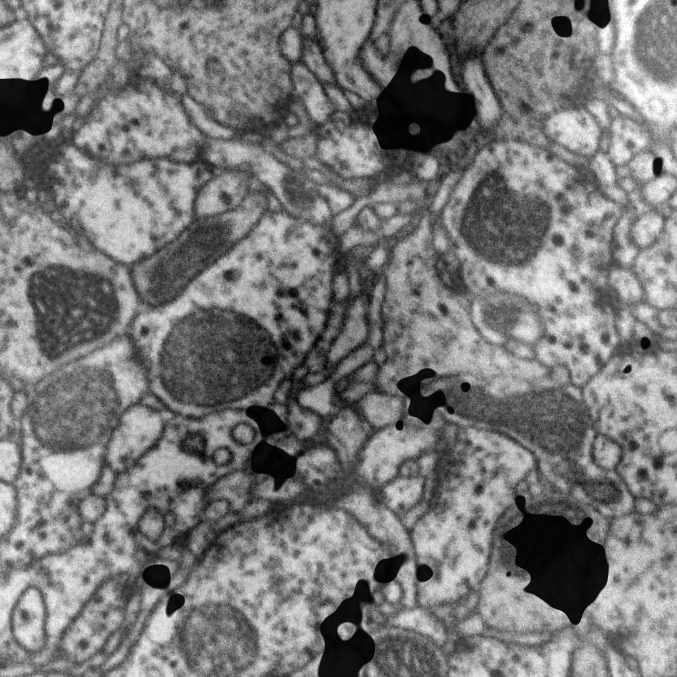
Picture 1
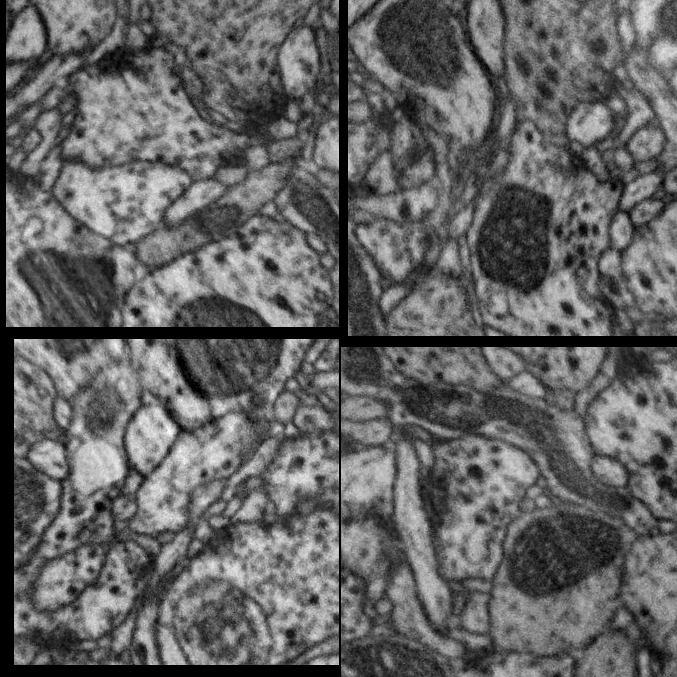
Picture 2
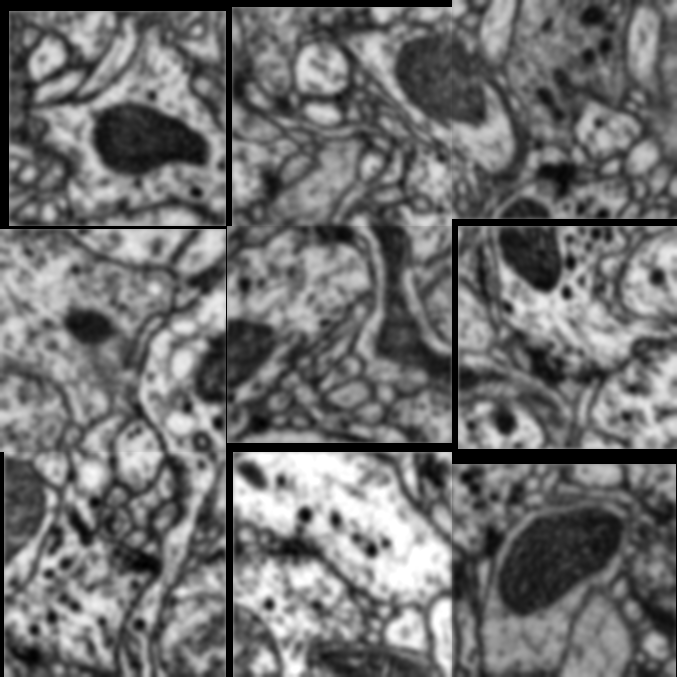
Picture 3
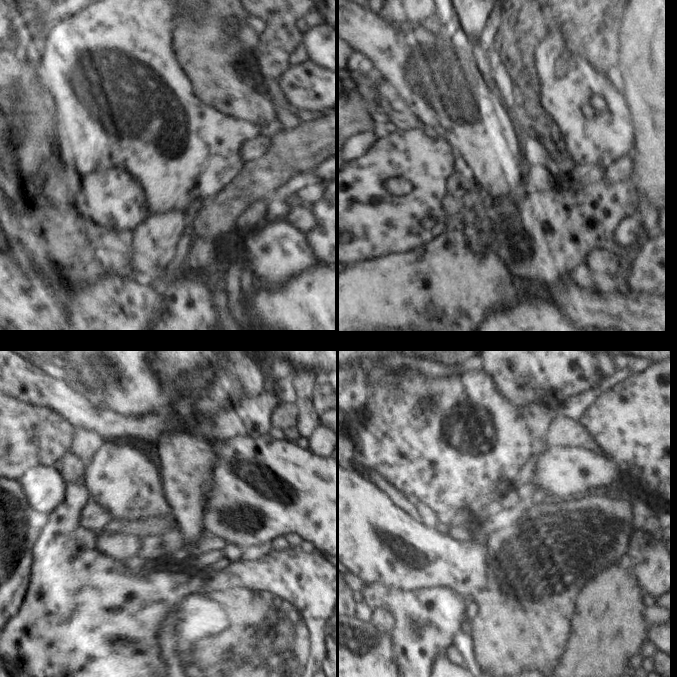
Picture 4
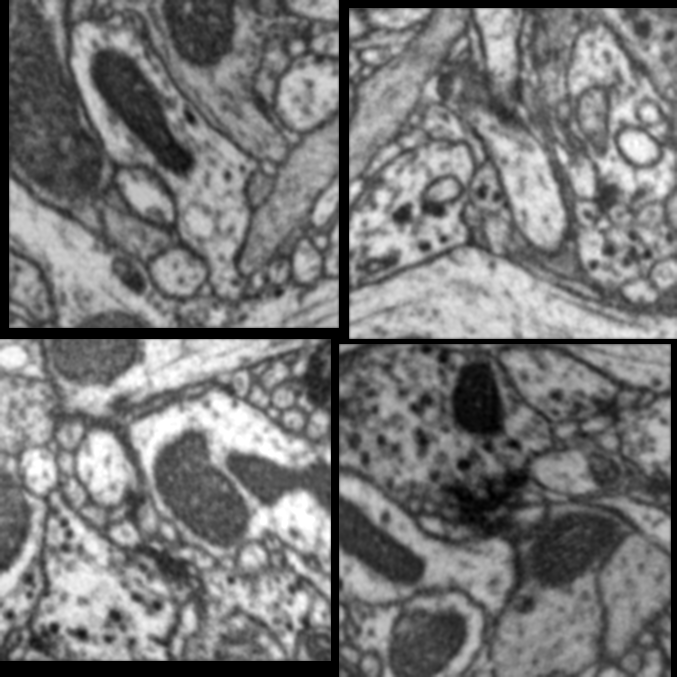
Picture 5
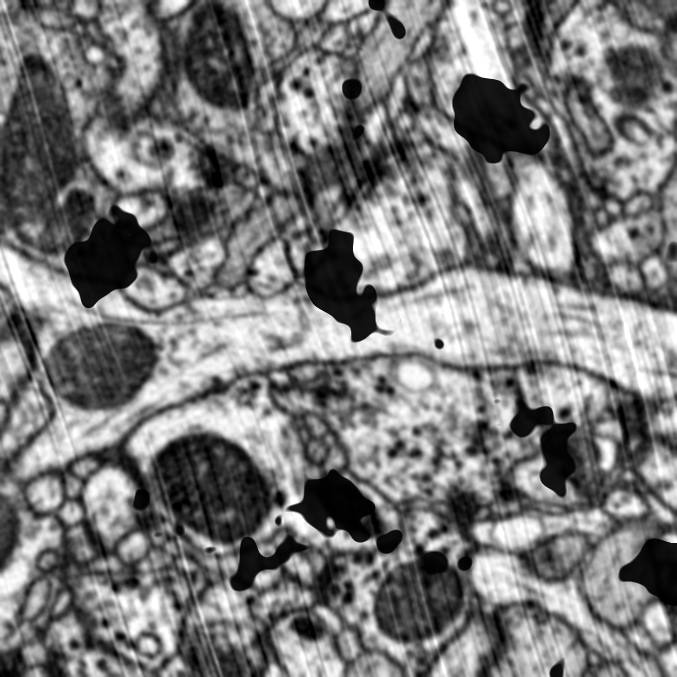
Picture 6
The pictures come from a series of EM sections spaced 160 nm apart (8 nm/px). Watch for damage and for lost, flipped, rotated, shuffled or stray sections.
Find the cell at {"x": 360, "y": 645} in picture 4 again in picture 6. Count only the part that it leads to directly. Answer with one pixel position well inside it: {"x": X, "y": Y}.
{"x": 310, "y": 656}

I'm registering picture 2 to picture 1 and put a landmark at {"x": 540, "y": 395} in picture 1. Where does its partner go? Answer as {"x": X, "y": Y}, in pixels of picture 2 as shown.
{"x": 539, "y": 411}

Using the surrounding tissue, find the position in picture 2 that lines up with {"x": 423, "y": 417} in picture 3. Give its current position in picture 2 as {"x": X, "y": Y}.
{"x": 416, "y": 443}

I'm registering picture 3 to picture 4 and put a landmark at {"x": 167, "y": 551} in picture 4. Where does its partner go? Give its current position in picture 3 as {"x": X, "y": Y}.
{"x": 154, "y": 545}

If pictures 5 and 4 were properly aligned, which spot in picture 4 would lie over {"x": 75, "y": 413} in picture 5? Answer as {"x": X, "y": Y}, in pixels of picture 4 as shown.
{"x": 91, "y": 446}

